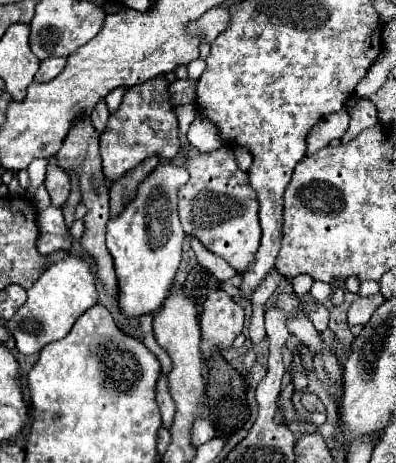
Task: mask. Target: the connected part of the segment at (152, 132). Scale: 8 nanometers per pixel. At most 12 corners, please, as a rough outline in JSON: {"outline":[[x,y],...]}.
{"outline":[[168,81],[126,91],[100,137],[110,183],[178,153]]}

